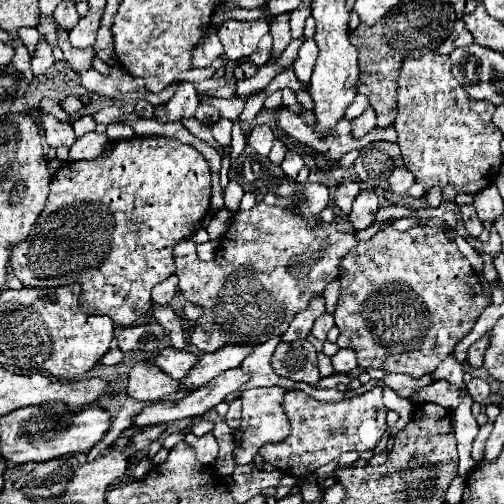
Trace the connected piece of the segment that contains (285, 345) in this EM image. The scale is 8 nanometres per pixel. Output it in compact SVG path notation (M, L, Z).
M282 340L274 350L270 364L278 376L294 382L316 384L320 380L316 368L316 350L306 340L294 340L294 342Z

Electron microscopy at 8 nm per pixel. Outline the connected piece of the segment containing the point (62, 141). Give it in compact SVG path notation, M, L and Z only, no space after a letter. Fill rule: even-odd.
M42 114L40 116L42 128L44 128L44 136L48 146L58 148L58 146L72 146L76 142L72 124L68 122L60 122L58 118L54 118L52 114Z

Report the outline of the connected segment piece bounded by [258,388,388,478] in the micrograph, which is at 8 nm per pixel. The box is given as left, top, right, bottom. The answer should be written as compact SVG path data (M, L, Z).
M374 388L364 394L356 394L356 396L344 398L338 402L318 402L318 400L310 398L308 394L288 392L284 396L284 414L288 416L288 422L290 422L290 436L280 442L264 444L258 454L264 458L264 462L270 462L272 466L282 470L284 474L290 474L296 478L310 476L312 470L316 470L332 460L338 460L344 452L374 450L386 432L386 412L388 410L382 404L382 388Z

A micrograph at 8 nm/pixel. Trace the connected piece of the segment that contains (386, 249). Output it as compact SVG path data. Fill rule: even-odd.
M420 218L420 224L410 228L410 230L406 230L406 232L396 232L396 230L388 228L388 232L380 232L374 238L370 238L368 242L360 242L356 248L352 248L352 252L348 252L348 256L344 256L344 260L340 264L340 282L342 282L342 288L340 288L340 298L338 298L336 312L334 312L336 326L340 330L340 336L338 336L336 344L340 348L352 348L356 352L358 366L364 368L364 370L366 368L380 368L384 372L400 372L400 374L408 374L412 378L420 378L424 374L434 372L436 366L448 354L454 352L454 346L472 330L472 326L474 326L476 318L480 316L480 312L490 304L486 294L484 294L484 290L482 290L478 274L472 270L468 260L460 254L458 246L452 240L448 240L446 222L440 220L440 218Z

